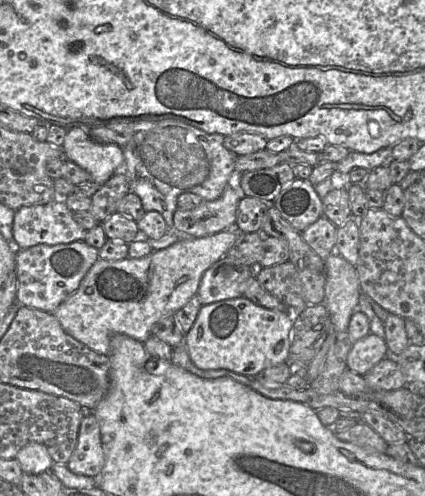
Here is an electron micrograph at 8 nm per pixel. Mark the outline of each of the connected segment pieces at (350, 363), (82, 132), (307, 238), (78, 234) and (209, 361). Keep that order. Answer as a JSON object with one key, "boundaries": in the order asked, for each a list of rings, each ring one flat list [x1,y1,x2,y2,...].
{"boundaries":[[[371,332,362,339,352,343,347,356,347,368,363,376,388,355,384,339]],[[73,127,68,129,65,141,62,145,65,161,71,161,91,176,91,182,102,186,124,165,124,154,122,148,115,143,99,144,95,142,84,127]],[[324,215,301,232,302,239,322,259,335,252,337,227]],[[64,199,42,205,24,206,15,211,13,240,14,249,17,251,39,244,58,245,84,241,86,234,87,231,74,220,73,212,67,207]],[[241,296,202,305,185,344,193,364,201,370,225,369,254,378,262,370,287,363,294,315,267,309]]]}

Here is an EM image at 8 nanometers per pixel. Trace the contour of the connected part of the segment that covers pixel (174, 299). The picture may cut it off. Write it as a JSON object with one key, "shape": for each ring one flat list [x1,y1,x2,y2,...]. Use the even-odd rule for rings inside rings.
{"shape":[[230,229,204,237,188,237,165,249,153,250,149,255,138,259,127,257,119,261,107,261,99,258,82,279,78,290,52,314,69,335,99,354,109,356,111,338,115,334,124,334,145,343,152,335,153,326,160,319,175,314,197,294,204,272,227,256,239,234,245,233]]}

